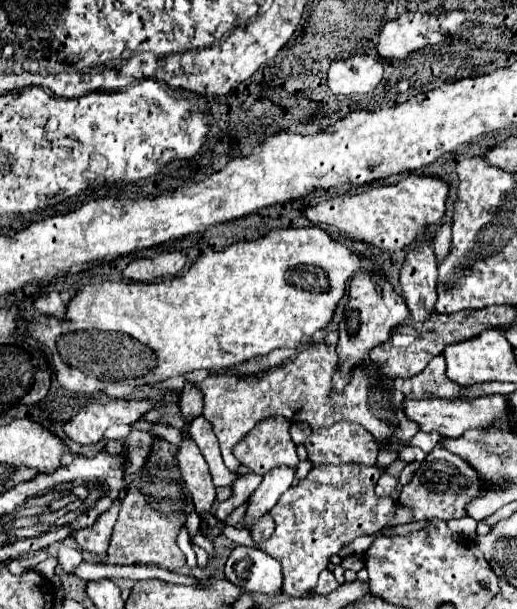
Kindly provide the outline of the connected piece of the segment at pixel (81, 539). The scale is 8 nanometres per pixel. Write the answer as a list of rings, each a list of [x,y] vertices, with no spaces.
[[[116,500],[112,504],[112,508],[108,512],[104,512],[100,516],[100,520],[96,520],[96,524],[92,528],[78,530],[74,534],[74,540],[80,546],[80,550],[88,550],[92,554],[106,556],[108,554],[110,536],[112,536],[112,528],[114,528],[114,524],[118,520],[118,512],[120,512],[120,502]]]

